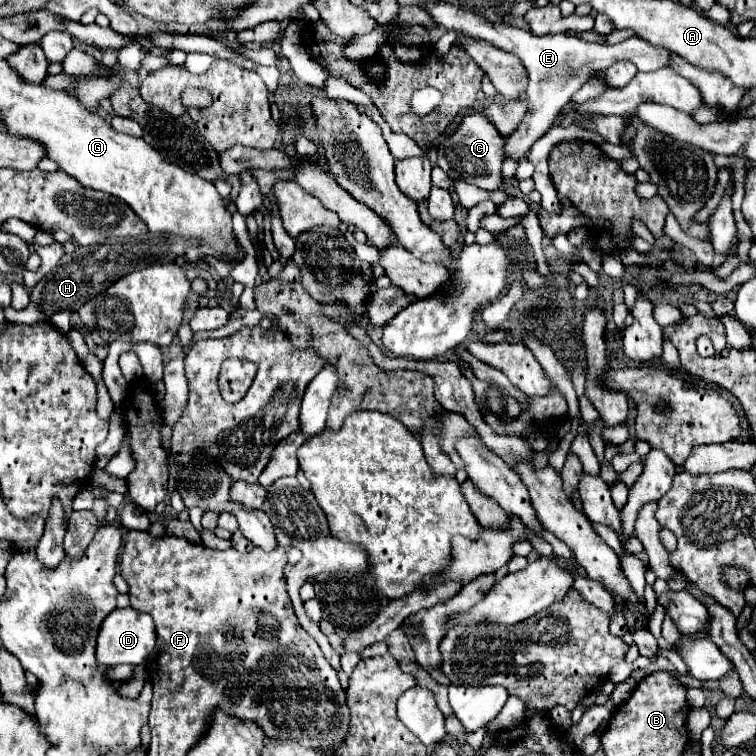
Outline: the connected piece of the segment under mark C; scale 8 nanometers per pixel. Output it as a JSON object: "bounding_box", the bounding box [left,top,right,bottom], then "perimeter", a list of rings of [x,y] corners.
{"bounding_box":[436,113,504,191],"perimeter":[[[480,113],[466,115],[458,125],[458,129],[448,137],[446,145],[440,145],[436,149],[438,167],[446,171],[448,177],[452,179],[476,185],[486,191],[496,191],[502,185],[502,175],[500,175],[500,167],[504,161],[502,145],[504,145],[504,137],[500,137],[496,127],[492,127],[492,123],[484,115]]]}

